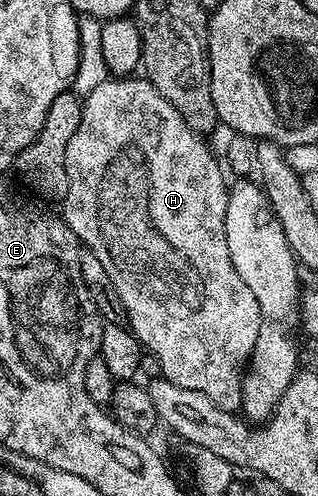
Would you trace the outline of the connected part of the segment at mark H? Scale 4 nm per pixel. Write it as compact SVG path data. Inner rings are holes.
M108 78L101 85L84 97L81 106L79 130L71 138L67 146L66 161L67 194L63 201L63 219L66 225L76 234L78 241L91 249L95 258L107 266L107 274L113 280L113 288L119 294L121 305L125 307L128 327L132 328L137 341L146 353L157 359L161 367L160 375L170 380L175 386L183 386L187 390L199 390L206 401L209 400L217 408L225 412L237 412L241 406L241 380L245 377L245 369L249 367L249 359L255 350L255 338L259 338L261 311L259 302L255 302L255 294L247 287L247 282L239 278L239 270L235 270L235 262L231 262L231 253L227 250L227 206L229 205L230 185L225 184L225 176L221 173L222 161L213 156L208 143L198 133L183 122L179 110L155 90L144 78Z

